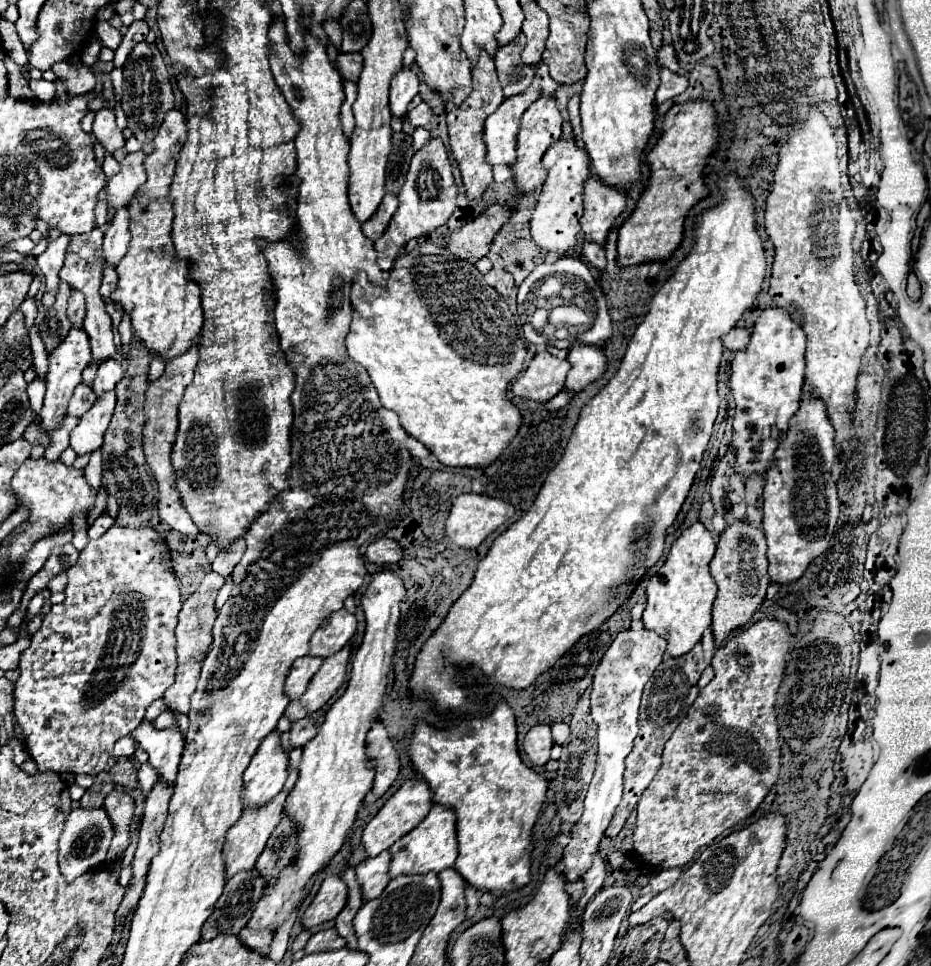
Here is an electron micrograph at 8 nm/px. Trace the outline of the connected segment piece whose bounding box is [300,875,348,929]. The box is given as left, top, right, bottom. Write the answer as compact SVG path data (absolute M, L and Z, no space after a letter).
M330 875L322 881L316 897L312 899L312 903L308 905L308 909L302 915L302 927L304 929L312 929L316 925L322 925L330 919L336 919L336 915L340 913L340 909L344 907L348 889L344 885L344 881L338 875Z

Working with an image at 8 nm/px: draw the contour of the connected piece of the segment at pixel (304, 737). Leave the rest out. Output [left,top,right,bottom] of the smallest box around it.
[290,717,316,747]

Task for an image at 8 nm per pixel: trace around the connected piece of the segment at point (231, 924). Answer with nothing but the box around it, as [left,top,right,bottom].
[202,871,264,941]

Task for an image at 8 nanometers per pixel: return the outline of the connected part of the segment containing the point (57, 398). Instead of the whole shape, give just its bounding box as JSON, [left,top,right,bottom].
[40,327,90,431]

